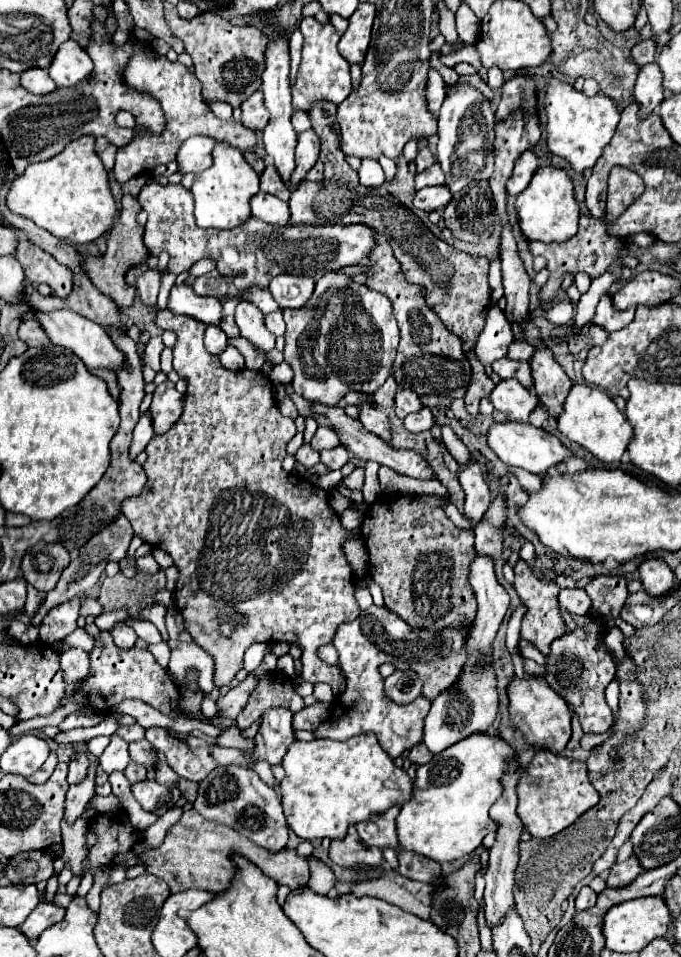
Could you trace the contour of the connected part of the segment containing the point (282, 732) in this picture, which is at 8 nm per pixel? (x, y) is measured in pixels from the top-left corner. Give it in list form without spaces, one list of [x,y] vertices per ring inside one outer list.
[[[272,707],[262,715],[262,725],[254,737],[254,759],[266,759],[270,765],[280,765],[290,743],[294,743],[292,711]]]

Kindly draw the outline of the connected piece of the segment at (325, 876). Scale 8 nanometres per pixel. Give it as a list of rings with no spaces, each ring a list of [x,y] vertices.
[[[310,857],[310,869],[312,869],[310,889],[318,891],[320,895],[326,895],[334,887],[334,881],[336,881],[332,869],[324,861],[320,861],[318,857]]]

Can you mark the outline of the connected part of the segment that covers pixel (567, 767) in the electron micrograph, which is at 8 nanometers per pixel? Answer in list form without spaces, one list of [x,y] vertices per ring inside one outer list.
[[[536,751],[518,783],[518,815],[524,821],[526,831],[536,839],[546,839],[560,833],[596,803],[598,791],[588,779],[586,763],[550,751]]]

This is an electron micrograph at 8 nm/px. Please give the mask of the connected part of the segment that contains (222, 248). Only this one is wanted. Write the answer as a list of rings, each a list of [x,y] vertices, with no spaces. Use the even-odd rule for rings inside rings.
[[[148,181],[138,195],[140,207],[148,213],[144,243],[148,251],[158,257],[162,251],[170,253],[170,273],[188,271],[198,259],[214,259],[218,271],[228,277],[238,291],[250,285],[268,287],[272,277],[280,273],[310,275],[320,279],[330,271],[364,263],[366,253],[374,247],[374,229],[366,225],[270,225],[250,217],[244,225],[228,231],[202,229],[194,223],[192,193],[182,185],[160,185]]]

